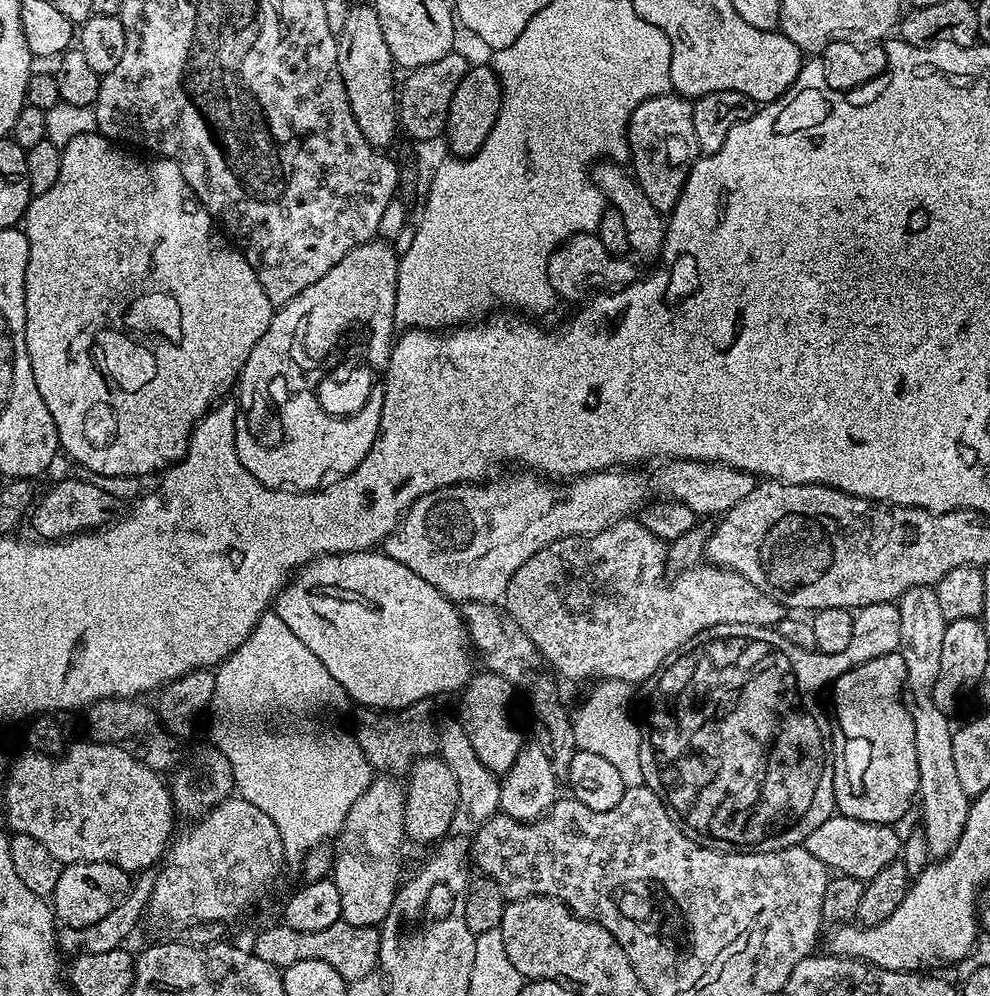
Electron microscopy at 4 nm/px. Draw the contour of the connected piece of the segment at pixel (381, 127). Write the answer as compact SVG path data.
M372 28L362 34L347 35L340 51L338 70L342 74L346 98L350 102L354 122L358 122L358 130L362 130L372 148L388 150L398 133L398 80L392 77L392 55L380 30Z

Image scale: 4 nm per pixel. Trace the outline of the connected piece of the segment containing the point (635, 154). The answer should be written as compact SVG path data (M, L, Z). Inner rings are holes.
M675 94L655 96L640 103L628 123L631 175L640 185L642 194L650 198L650 206L662 214L671 213L690 170L701 157L691 118L692 105L691 99Z

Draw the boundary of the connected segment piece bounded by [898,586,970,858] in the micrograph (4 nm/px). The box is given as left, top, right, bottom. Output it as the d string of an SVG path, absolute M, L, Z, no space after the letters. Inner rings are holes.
M935 587L911 588L900 595L900 657L906 662L906 682L902 692L904 708L914 722L914 750L918 754L918 808L924 815L922 831L928 842L928 855L943 858L954 850L970 807L970 798L958 782L954 767L954 746L952 745L953 725L948 725L949 715L934 706L933 690L940 669L942 656L942 634L946 634L949 621L946 613L938 607Z

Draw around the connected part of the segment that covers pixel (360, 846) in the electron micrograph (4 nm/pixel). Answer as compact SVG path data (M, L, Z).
M380 774L370 782L358 802L350 806L346 821L348 852L337 855L334 860L334 879L342 898L340 919L350 926L374 928L383 925L401 887L400 860L395 855L400 850L400 843L406 840L404 790L405 785L399 779Z

